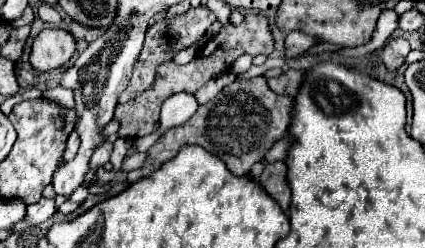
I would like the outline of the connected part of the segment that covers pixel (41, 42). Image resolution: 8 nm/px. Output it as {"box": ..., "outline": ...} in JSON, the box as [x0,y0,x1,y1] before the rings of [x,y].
{"box":[29,29,75,71],"outline":[[[43,29],[31,47],[31,55],[29,55],[29,63],[35,71],[53,71],[59,69],[61,65],[65,65],[71,55],[75,53],[75,37],[61,29]]]}

